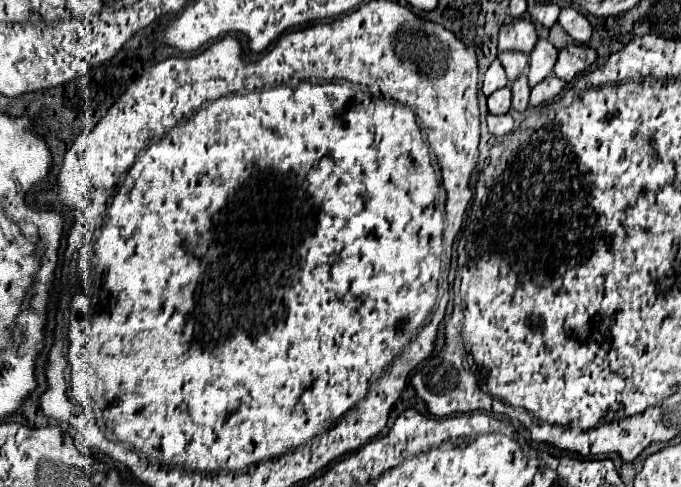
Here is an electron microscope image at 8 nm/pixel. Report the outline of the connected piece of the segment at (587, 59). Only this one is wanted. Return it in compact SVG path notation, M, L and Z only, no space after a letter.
M566 44L558 52L554 74L566 82L572 82L572 78L582 70L586 70L594 60L596 60L596 52L592 48L580 44Z

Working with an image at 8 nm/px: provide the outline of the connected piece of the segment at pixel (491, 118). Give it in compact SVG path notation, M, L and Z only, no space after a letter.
M488 114L486 122L488 122L488 130L490 130L494 136L504 136L504 134L508 134L508 132L512 130L512 126L514 126L510 114L502 114L502 116Z

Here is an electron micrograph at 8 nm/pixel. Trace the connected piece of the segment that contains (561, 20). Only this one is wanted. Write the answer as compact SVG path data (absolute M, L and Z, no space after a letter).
M562 8L560 16L558 16L558 24L576 40L576 42L588 42L590 34L592 34L592 26L590 22L574 8Z

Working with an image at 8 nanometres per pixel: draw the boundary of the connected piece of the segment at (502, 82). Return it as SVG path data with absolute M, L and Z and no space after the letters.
M494 60L488 68L488 72L484 74L484 84L482 84L482 92L484 96L490 96L494 90L498 88L504 88L508 84L508 78L506 78L506 72L502 68L502 64L498 60Z

